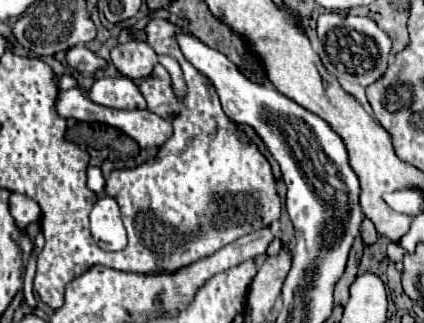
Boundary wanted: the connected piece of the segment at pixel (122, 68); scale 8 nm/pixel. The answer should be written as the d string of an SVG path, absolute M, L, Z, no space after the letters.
M128 41L124 45L118 45L112 49L114 67L130 79L148 77L158 63L158 55L154 49L144 41Z

